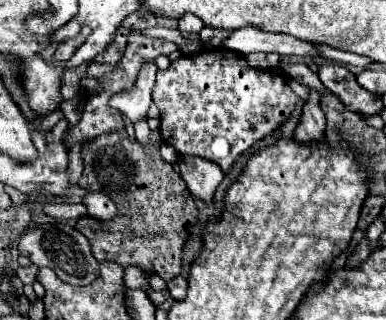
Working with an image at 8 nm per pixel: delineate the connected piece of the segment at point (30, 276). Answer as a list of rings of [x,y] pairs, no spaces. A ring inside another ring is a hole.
[[[33,264],[27,268],[23,268],[23,266],[17,268],[17,276],[23,284],[33,284],[37,280],[37,272],[39,272],[39,266],[33,266]]]

